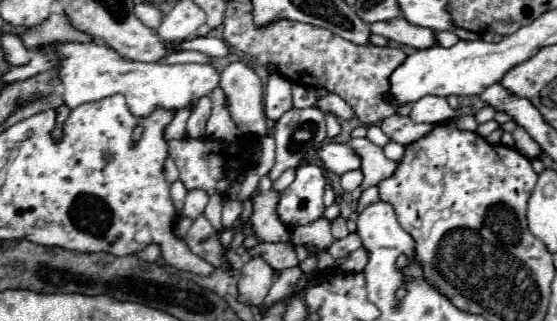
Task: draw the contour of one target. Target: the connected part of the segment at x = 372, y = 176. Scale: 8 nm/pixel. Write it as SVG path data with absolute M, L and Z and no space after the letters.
M350 139L350 147L360 155L362 159L362 173L364 173L364 183L352 191L352 209L356 209L358 199L366 187L378 185L380 181L388 179L396 171L396 163L384 157L382 147L370 143L368 139Z

